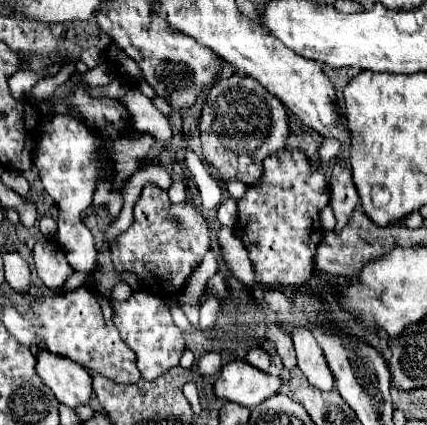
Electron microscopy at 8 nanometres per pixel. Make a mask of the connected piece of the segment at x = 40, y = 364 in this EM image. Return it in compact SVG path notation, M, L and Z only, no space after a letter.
M39 349L35 369L45 381L45 385L55 393L59 403L77 407L89 401L93 393L91 375L81 369L81 365L77 365L75 361L61 357L59 353Z

